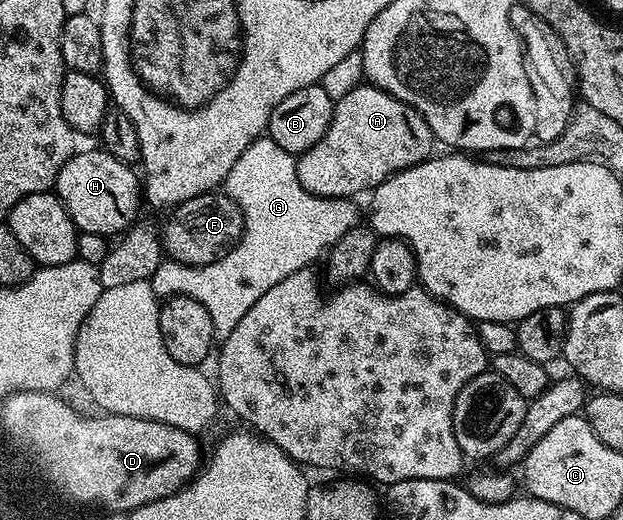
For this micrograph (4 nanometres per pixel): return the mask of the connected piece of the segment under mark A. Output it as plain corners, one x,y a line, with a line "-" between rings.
361,84
349,92
349,96
335,102
335,111
331,117
329,128
313,148
298,155
295,167
301,184
311,194
318,198
351,198
359,196
364,191
370,192
379,186
389,176
401,172
405,168
415,166
419,162
426,162
432,157
433,148
437,143
429,124
409,104
389,96
381,88
370,84

